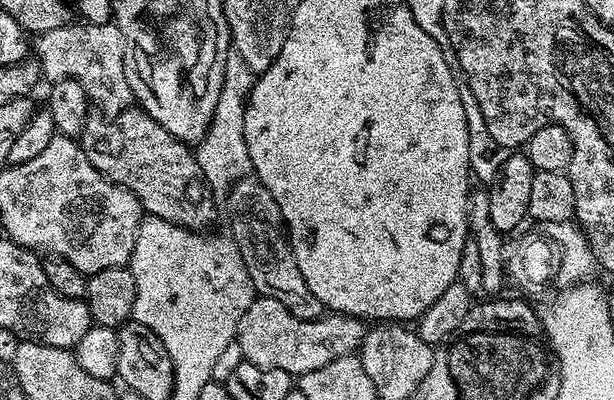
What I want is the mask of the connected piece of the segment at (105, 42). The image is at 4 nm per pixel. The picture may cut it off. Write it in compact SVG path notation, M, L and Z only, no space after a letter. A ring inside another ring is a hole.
M70 22L55 30L40 33L35 40L35 59L46 81L74 79L83 86L90 101L96 107L98 104L101 107L98 109L110 118L125 112L134 103L129 85L131 76L127 71L125 39L116 23Z

